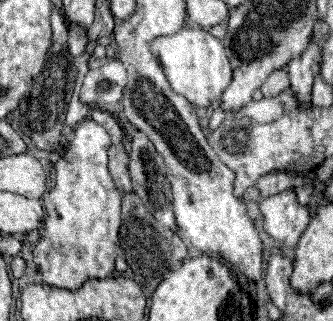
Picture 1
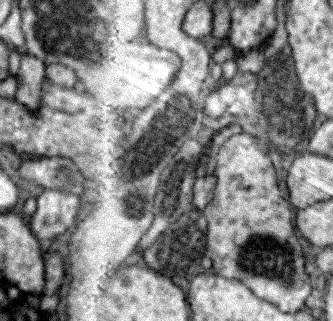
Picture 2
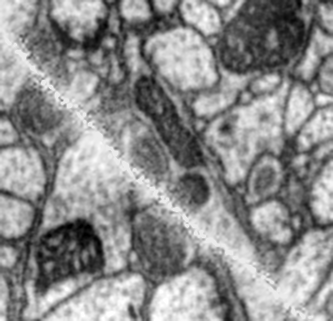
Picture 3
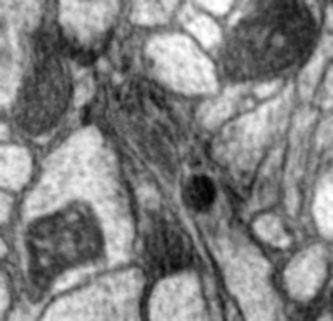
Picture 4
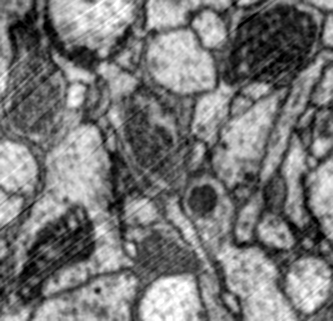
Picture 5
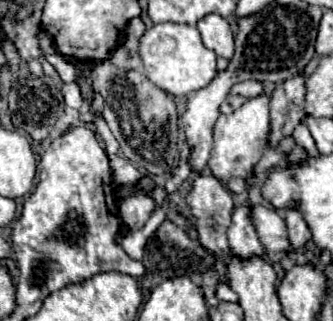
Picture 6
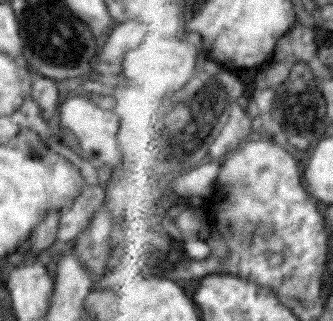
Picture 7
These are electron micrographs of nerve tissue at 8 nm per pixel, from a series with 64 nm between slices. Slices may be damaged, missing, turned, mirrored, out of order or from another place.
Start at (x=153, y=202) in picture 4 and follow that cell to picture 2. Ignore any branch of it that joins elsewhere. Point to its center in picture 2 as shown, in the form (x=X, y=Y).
(x=203, y=191)

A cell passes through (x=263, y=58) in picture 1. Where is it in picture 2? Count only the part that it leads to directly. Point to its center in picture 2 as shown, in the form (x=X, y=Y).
(x=62, y=23)

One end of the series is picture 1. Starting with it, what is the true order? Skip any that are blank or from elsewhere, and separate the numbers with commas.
1, 2, 3, 4, 5, 6, 7

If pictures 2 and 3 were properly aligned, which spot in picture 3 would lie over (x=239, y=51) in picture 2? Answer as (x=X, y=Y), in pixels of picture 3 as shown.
(x=87, y=36)

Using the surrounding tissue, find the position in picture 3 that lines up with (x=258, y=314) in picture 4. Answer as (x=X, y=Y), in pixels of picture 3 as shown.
(x=265, y=320)

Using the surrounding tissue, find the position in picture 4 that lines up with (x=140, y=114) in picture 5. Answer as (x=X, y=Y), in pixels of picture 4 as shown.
(x=136, y=113)

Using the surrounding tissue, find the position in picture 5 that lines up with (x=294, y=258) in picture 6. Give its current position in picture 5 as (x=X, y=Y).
(x=295, y=255)

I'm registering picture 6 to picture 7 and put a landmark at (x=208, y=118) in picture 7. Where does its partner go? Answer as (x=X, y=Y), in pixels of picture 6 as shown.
(x=123, y=114)

